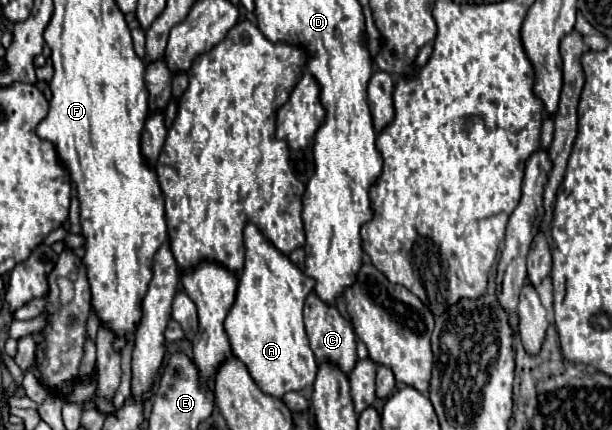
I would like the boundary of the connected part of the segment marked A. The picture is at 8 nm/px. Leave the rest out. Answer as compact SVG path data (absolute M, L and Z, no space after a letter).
M254 224L244 230L246 262L238 280L236 302L224 320L232 354L250 370L264 394L282 398L286 392L300 392L314 384L318 364L310 350L302 322L302 308L314 290L314 280L302 274L288 256L280 254Z

